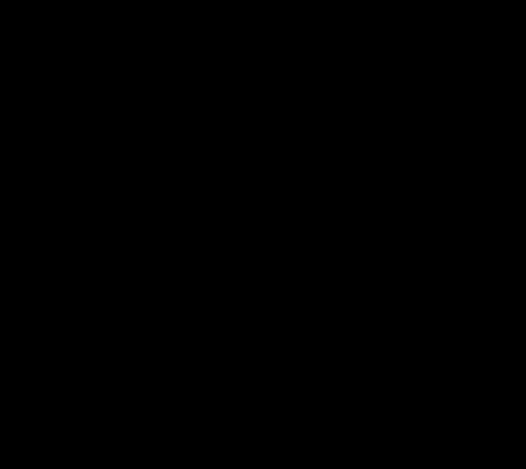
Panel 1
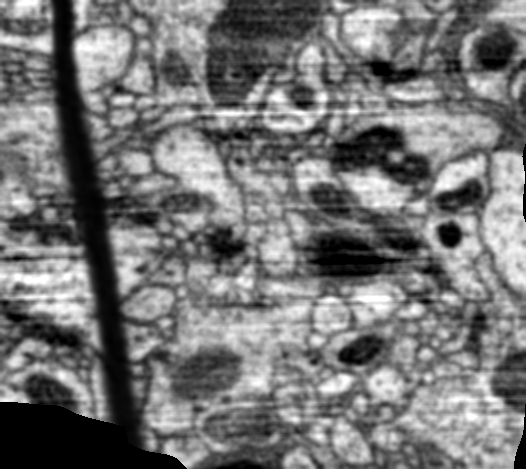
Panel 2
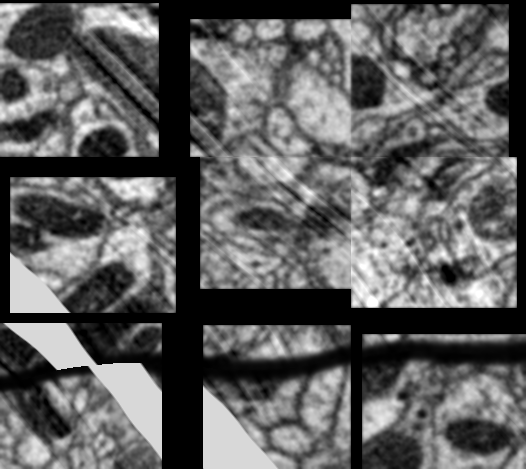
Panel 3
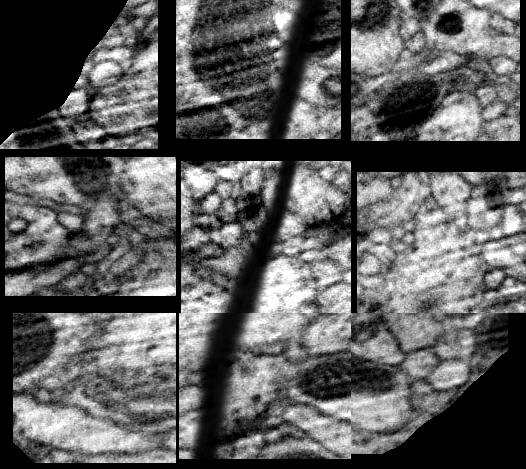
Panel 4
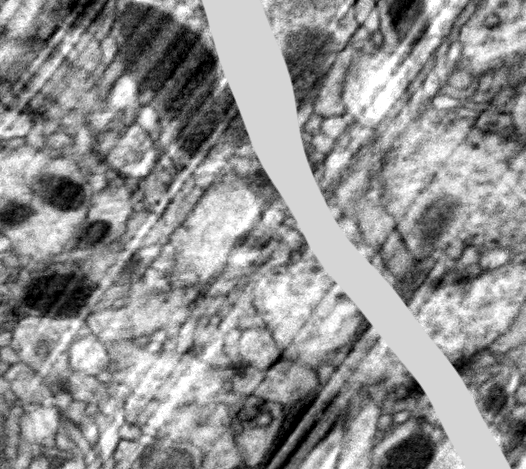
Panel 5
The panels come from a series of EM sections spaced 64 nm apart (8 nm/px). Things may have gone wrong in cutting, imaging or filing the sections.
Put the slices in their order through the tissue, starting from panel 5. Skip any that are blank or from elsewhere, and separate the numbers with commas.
5, 4, 2, 3

